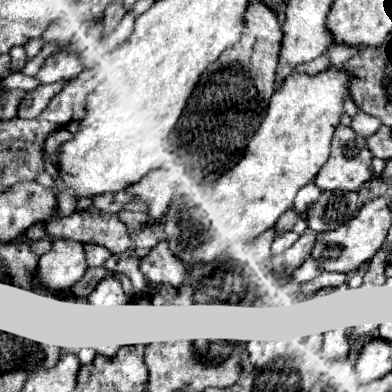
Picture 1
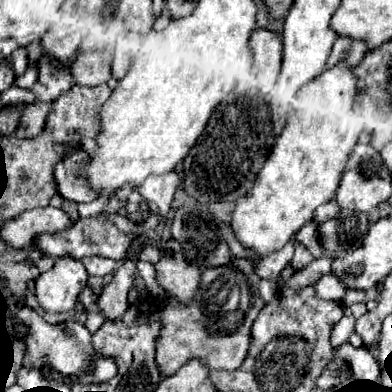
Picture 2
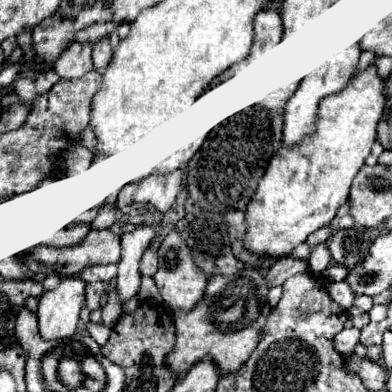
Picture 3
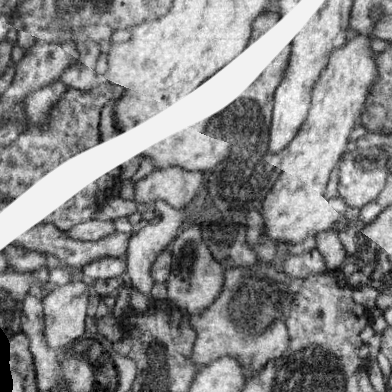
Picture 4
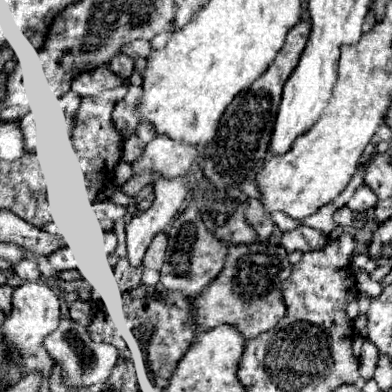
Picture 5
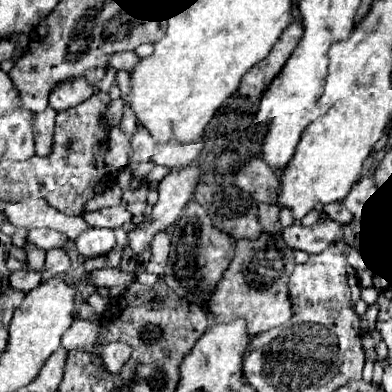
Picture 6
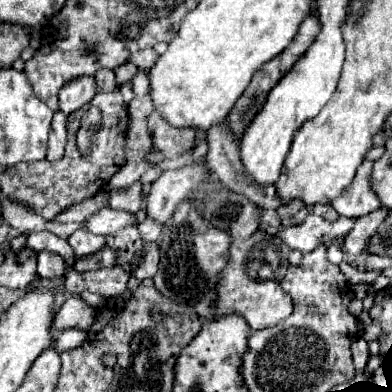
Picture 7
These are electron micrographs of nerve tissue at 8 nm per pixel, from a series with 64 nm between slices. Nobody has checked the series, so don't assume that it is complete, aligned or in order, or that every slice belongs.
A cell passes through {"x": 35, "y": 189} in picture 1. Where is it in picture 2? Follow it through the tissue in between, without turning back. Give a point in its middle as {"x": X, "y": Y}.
{"x": 18, "y": 233}

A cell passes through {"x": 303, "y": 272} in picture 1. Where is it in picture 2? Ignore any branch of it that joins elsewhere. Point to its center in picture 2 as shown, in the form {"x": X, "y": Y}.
{"x": 329, "y": 287}

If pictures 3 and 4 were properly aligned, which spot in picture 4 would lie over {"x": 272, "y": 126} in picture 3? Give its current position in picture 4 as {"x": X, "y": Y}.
{"x": 263, "y": 122}

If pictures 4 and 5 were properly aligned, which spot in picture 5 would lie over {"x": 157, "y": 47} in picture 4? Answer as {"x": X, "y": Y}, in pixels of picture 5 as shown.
{"x": 187, "y": 53}

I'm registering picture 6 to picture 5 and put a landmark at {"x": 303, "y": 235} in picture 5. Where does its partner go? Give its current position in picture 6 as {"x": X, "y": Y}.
{"x": 302, "y": 237}

